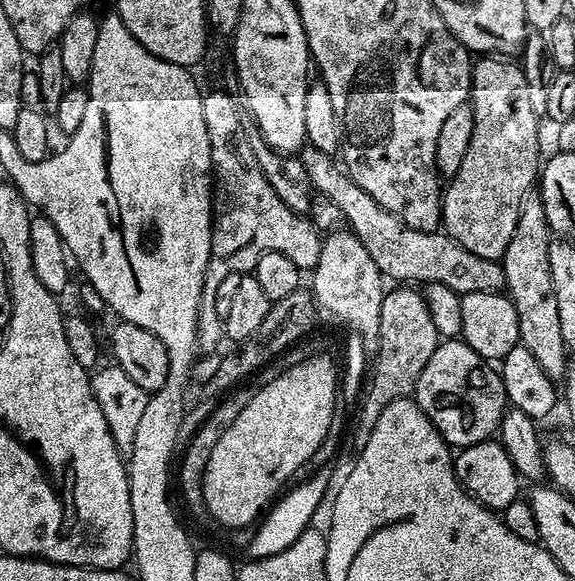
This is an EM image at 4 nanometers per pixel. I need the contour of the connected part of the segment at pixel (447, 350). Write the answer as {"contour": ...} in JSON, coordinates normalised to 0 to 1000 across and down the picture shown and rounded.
{"contour":[[[791,582],[777,583],[763,590],[758,606],[751,609],[751,616],[744,620],[744,627],[737,630],[737,637],[730,644],[730,652],[725,656],[722,664],[722,692],[732,702],[732,706],[739,709],[739,714],[751,723],[753,733],[760,737],[760,742],[765,744],[769,754],[774,756],[774,759],[781,762],[786,771],[803,773],[810,768],[819,768],[824,762],[843,761],[864,742],[866,735],[871,731],[873,718],[883,702],[880,670],[877,668],[871,642],[861,632],[856,635],[850,630],[854,628],[843,621],[843,618],[833,614],[828,604],[812,594],[810,589]]]}

